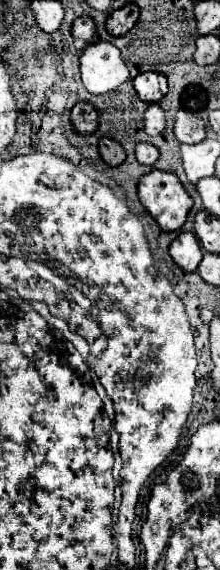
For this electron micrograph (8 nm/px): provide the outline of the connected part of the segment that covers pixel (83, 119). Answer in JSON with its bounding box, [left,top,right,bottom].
[71,101,97,135]

